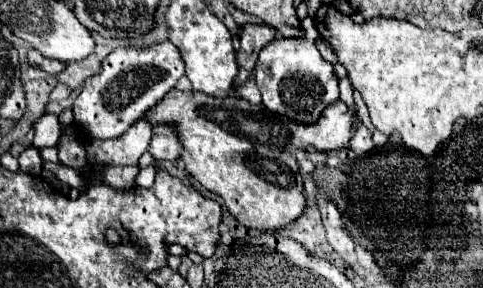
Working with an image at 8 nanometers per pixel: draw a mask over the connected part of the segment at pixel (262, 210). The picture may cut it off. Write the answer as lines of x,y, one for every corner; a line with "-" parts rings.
171,90
171,92
167,92
167,94
151,108
151,112
145,114
145,118
147,118
147,122
149,122
151,126
171,124
171,126
175,128
177,138
179,138
179,144
183,146
183,150
181,150
181,160
185,162
187,172
189,172
191,176
195,176
207,190
211,190
211,192
215,192
217,196
221,196
221,198
225,200
229,212
231,212
241,224
245,224
247,228
263,230
263,232
277,232
279,228
283,228
283,226
287,226
289,222
293,222
295,218
299,218
301,212
303,212
303,208
305,208
303,176
297,172
295,152
301,150
301,148
305,148
307,144
313,144
313,146
317,146
319,150
341,150
341,148
347,148
347,144
349,144
349,140
351,140
351,136
353,136
353,118
355,118
355,112
351,112
347,104
337,102
337,104
333,104
333,106
327,106
327,108
325,108
325,114
321,114
319,122
315,122
313,126
297,126
297,122
285,122
285,118
277,118
275,114
269,114
269,110
265,110
265,106
253,106
253,104
249,104
247,100
239,100
239,98
213,98
213,96
205,94
205,92
179,92
179,90

